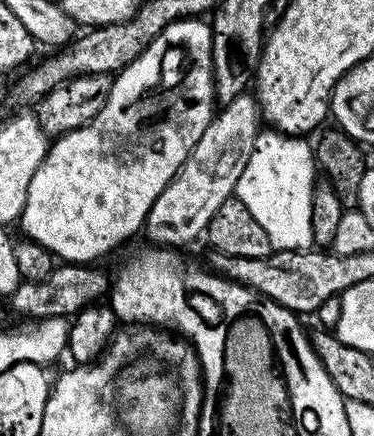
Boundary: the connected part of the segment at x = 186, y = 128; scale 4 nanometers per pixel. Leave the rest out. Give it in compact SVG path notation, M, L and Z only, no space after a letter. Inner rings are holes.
M195 17L192 19L178 19L175 23L167 25L154 38L152 45L148 49L144 49L144 53L140 53L140 57L136 61L132 61L132 65L128 65L123 71L119 71L113 76L110 92L108 93L108 101L104 105L104 109L100 109L100 113L96 113L94 120L90 123L85 123L82 127L77 127L75 131L69 131L66 135L57 136L49 144L40 169L36 169L36 173L32 177L32 185L28 185L28 197L20 220L20 226L26 230L24 232L25 238L32 239L40 244L41 247L48 248L51 255L65 261L67 264L90 265L98 261L101 255L108 254L113 247L120 246L125 239L132 238L137 231L139 234L143 230L146 218L156 201L156 197L160 197L160 193L164 193L164 189L172 181L174 174L184 165L188 153L192 153L196 141L200 141L204 129L208 129L211 119L216 114L214 74L210 68L211 65L212 33L210 32L209 22Z

